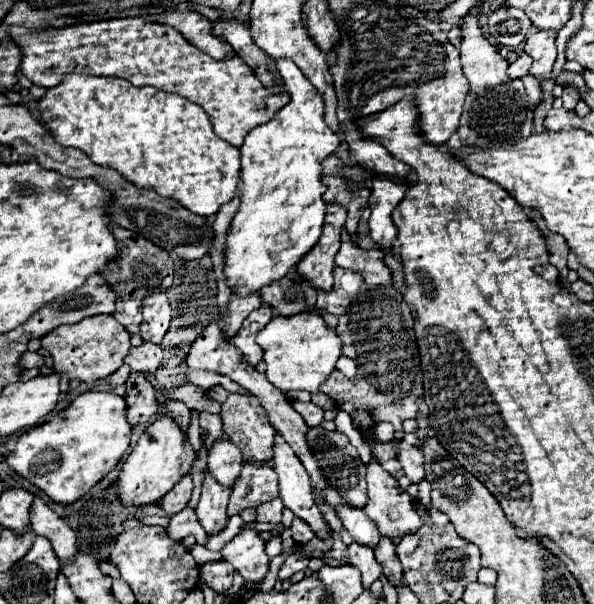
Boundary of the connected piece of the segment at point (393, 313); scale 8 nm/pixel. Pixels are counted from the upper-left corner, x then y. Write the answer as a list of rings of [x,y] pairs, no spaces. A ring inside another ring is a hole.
[[[343,268],[333,270],[335,284],[331,292],[317,290],[317,310],[337,316],[337,334],[343,342],[343,356],[355,360],[357,376],[345,378],[341,372],[331,376],[321,386],[321,392],[331,396],[339,410],[345,410],[353,418],[355,428],[373,430],[379,422],[391,422],[395,426],[395,438],[403,438],[401,422],[417,416],[417,406],[423,400],[423,380],[419,350],[413,332],[413,316],[403,302],[401,292],[379,286],[367,288],[359,274]],[[355,302],[355,304],[353,304]]]

